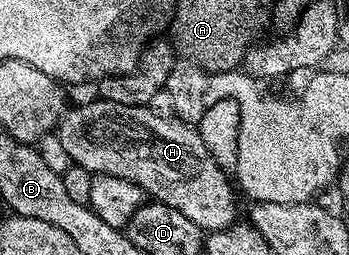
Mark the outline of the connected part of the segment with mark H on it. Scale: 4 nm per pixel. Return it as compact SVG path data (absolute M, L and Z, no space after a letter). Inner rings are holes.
M93 100L87 106L67 109L56 135L71 163L95 174L107 174L136 184L153 201L184 212L204 232L234 225L238 217L235 187L217 166L193 126L173 117L161 118L145 106L121 106Z

